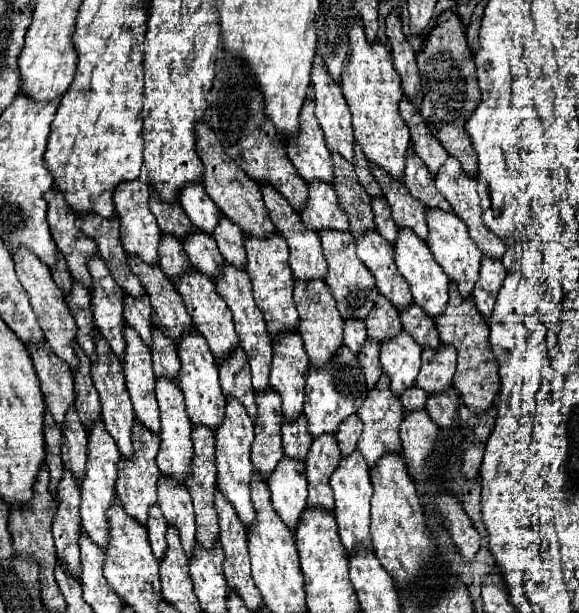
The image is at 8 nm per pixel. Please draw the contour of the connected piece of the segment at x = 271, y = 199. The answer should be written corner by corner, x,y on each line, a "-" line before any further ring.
260,186
262,190
262,196
264,196
264,204
268,208
268,214
270,214
270,220
274,222
276,226
276,232
288,242
288,248
290,248
290,268
292,268
292,274
294,278
300,278
300,280
314,280
314,278
326,278
326,260
324,260
324,254
322,254
322,246
320,246
320,238
314,230
308,230
304,226
304,222
300,220
300,214
292,210
292,206
286,202
286,198
276,192
272,186

